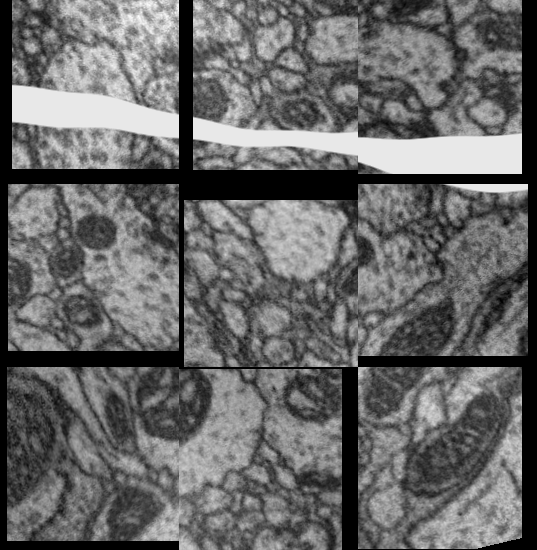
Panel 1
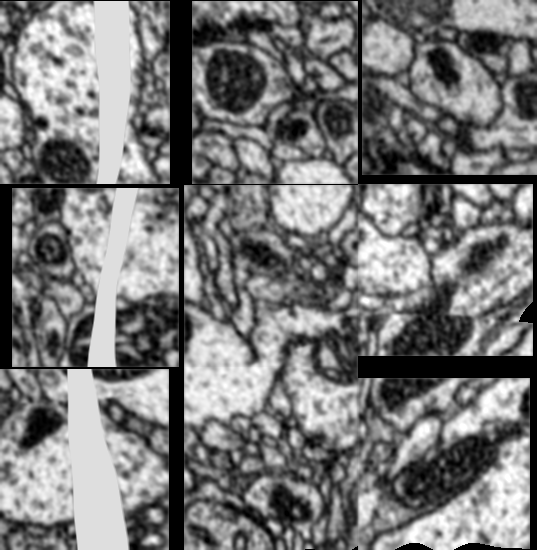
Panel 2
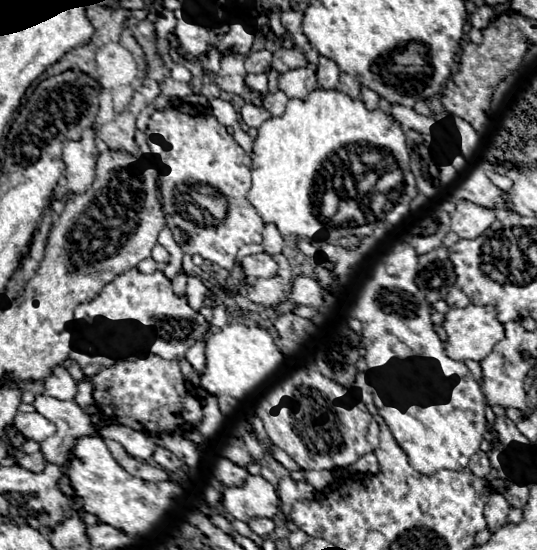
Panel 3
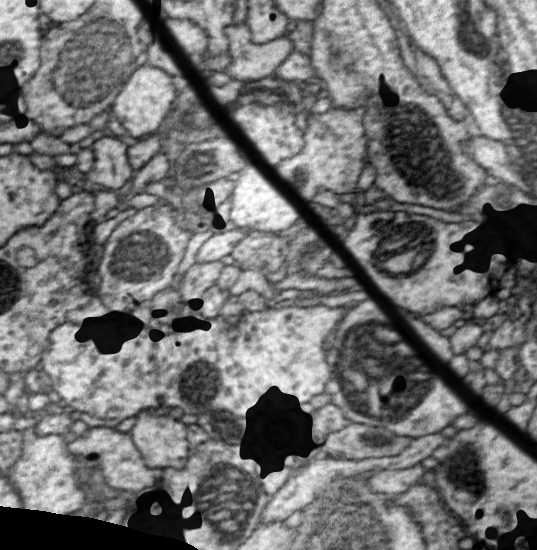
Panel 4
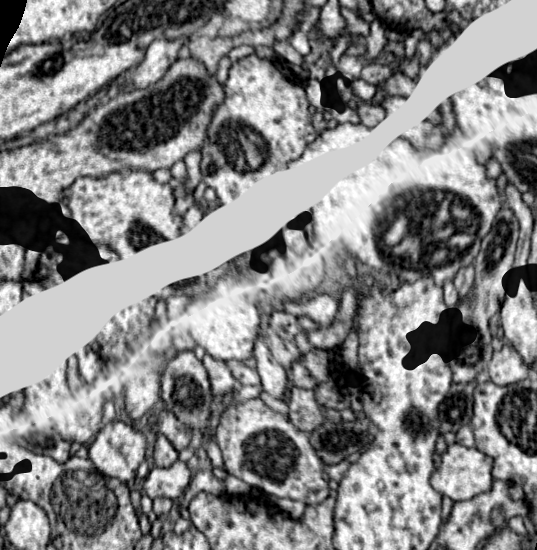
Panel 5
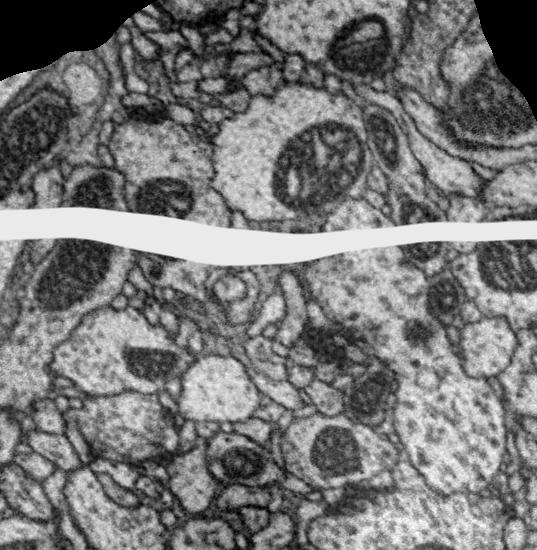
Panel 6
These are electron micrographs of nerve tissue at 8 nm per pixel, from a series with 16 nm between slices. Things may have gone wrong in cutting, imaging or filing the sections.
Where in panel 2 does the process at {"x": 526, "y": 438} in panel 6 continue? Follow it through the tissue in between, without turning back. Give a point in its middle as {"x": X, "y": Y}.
{"x": 1, "y": 18}

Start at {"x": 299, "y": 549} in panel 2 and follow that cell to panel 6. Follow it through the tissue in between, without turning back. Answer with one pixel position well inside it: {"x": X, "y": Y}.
{"x": 146, "y": 23}

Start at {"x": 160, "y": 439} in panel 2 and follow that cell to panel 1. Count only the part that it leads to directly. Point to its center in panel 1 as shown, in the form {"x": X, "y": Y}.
{"x": 183, "y": 511}

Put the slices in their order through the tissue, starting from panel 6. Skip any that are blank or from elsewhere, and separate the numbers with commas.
6, 5, 3, 1, 4, 2

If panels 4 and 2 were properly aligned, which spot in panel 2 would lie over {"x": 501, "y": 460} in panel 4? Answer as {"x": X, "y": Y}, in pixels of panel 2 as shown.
{"x": 54, "y": 456}

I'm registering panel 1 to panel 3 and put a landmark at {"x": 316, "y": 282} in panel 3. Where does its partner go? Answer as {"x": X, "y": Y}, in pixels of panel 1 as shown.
{"x": 228, "y": 329}

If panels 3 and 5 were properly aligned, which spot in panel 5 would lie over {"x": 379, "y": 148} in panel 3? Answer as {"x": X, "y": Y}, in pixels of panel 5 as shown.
{"x": 474, "y": 208}

